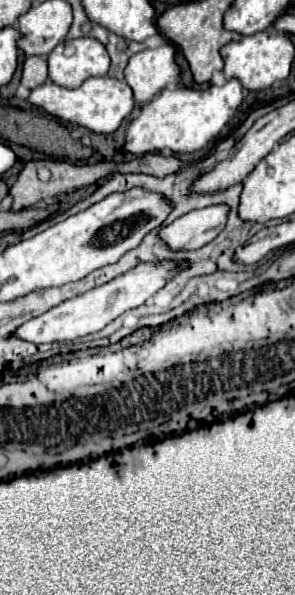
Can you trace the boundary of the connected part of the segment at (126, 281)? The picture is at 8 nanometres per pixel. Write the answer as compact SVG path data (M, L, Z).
M162 260L162 262L146 262L138 264L136 268L128 270L126 274L86 292L72 300L66 300L64 304L56 306L54 310L48 310L46 314L32 318L30 322L22 324L18 328L18 336L28 342L62 342L62 340L76 340L80 336L92 334L102 330L106 324L110 324L114 318L124 314L126 310L138 308L146 304L176 272L176 268L188 268L188 262L174 262L174 260Z

